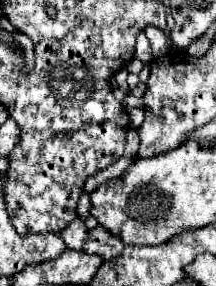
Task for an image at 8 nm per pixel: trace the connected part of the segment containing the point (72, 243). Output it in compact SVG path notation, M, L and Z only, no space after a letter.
M74 219L60 235L66 241L68 249L82 249L82 245L86 243L86 233L88 233L88 227L84 219Z

